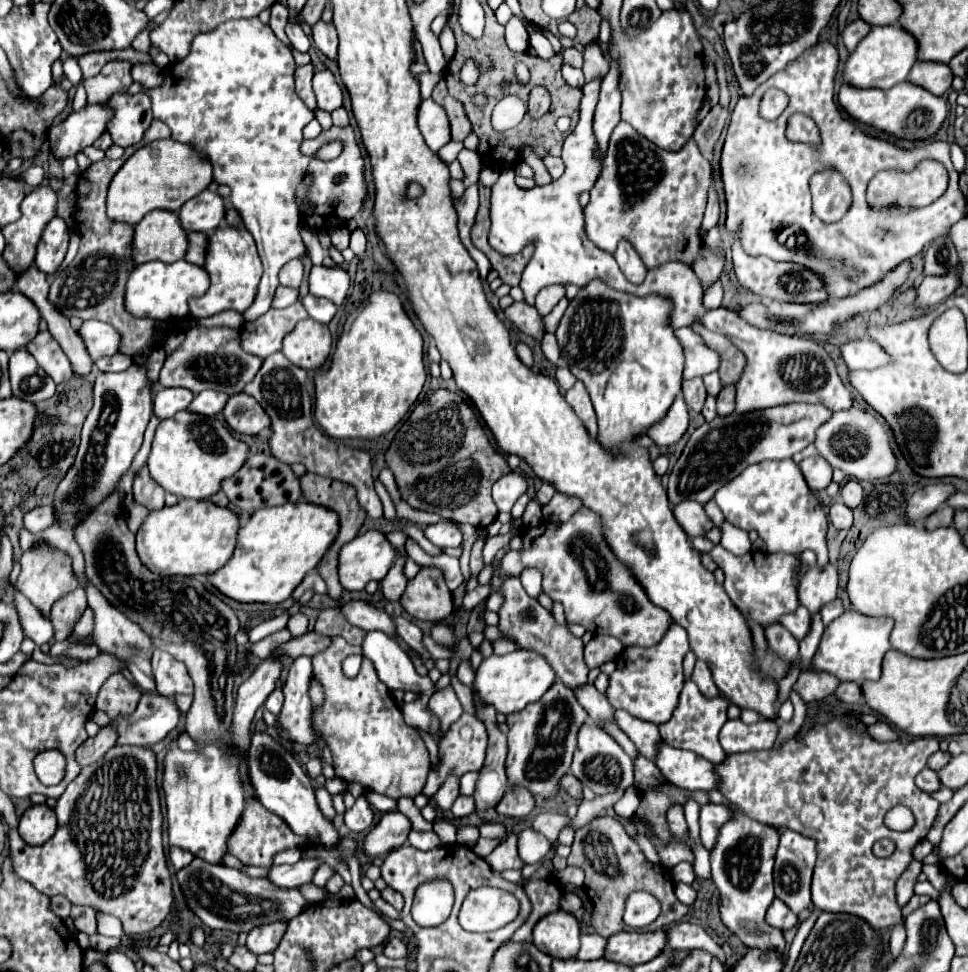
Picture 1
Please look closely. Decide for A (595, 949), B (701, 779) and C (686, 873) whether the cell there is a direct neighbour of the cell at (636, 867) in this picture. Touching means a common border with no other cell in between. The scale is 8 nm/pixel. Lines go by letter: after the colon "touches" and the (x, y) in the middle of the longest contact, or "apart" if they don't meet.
A: touches (599, 934)
B: apart
C: touches (672, 875)

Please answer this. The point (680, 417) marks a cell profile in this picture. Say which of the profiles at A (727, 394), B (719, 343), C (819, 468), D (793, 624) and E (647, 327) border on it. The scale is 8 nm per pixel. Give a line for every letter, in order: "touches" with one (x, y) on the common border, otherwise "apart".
A: apart
B: apart
C: apart
D: apart
E: touches (664, 415)

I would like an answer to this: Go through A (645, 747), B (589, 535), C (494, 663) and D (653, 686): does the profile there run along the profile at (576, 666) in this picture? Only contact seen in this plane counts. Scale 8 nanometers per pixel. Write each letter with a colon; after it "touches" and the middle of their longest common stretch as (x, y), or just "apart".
A: apart
B: touches (510, 577)
C: touches (543, 657)
D: apart

